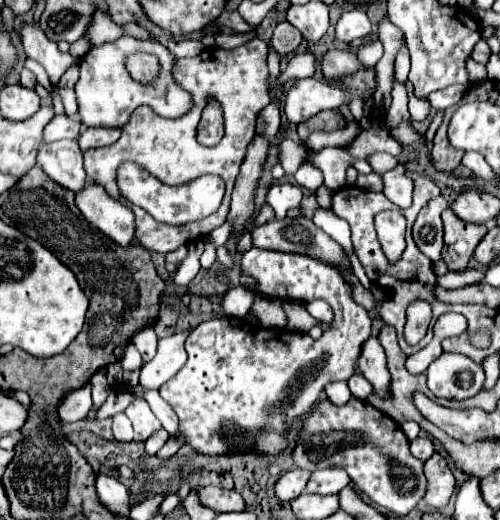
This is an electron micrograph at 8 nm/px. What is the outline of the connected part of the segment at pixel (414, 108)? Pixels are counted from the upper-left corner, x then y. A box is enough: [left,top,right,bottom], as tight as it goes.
[405,80,430,121]

